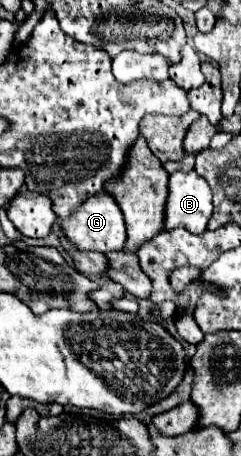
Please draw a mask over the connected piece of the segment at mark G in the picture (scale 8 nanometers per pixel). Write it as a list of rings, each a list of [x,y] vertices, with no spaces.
[[[102,191],[96,197],[86,199],[72,217],[58,221],[60,229],[64,231],[66,239],[76,245],[76,249],[82,251],[98,251],[98,253],[110,253],[114,249],[124,249],[126,243],[126,227],[124,227],[124,217],[122,211],[118,209],[116,201],[110,197],[110,193]]]

